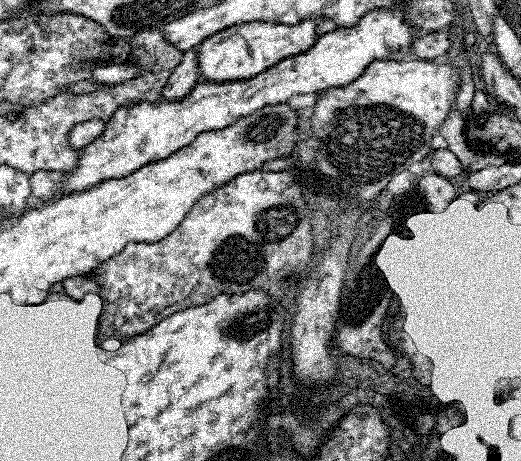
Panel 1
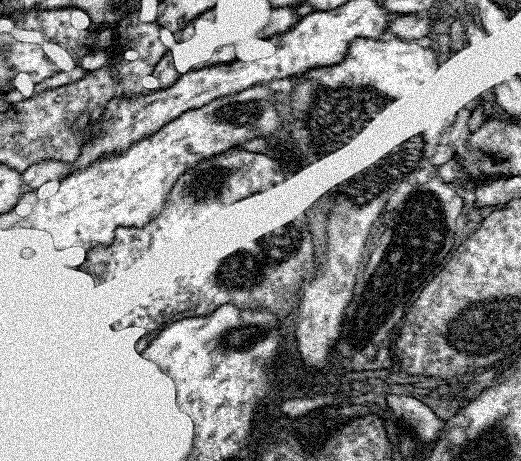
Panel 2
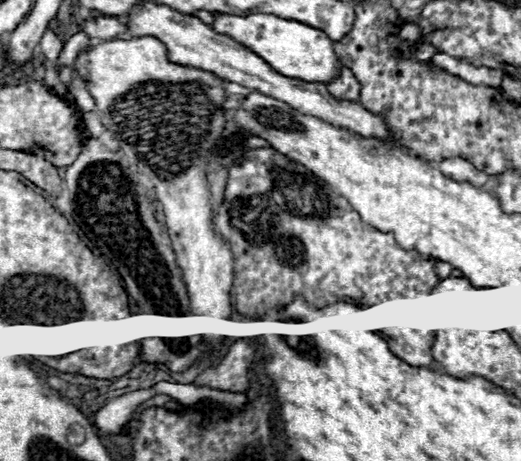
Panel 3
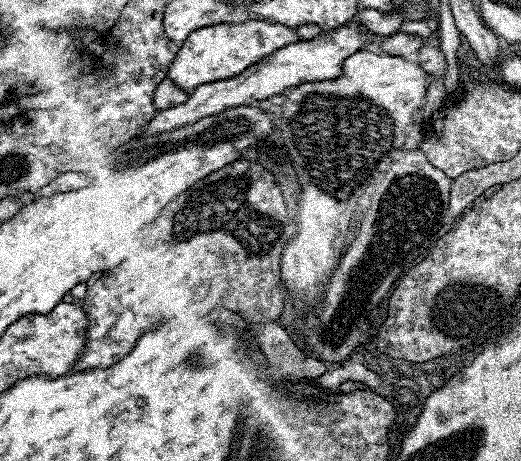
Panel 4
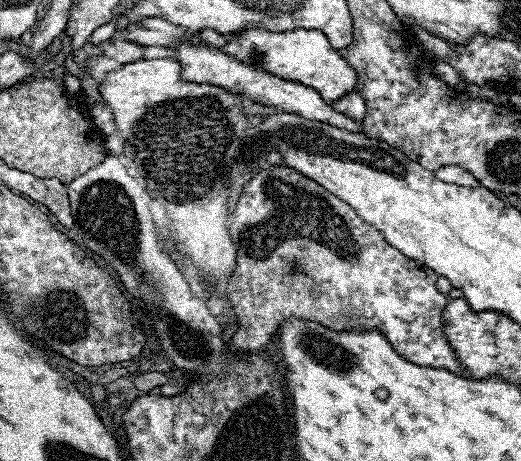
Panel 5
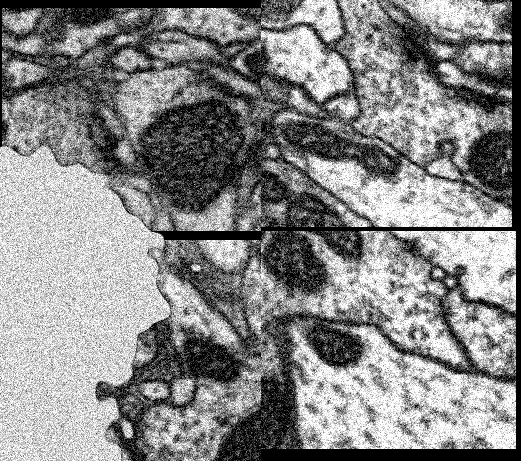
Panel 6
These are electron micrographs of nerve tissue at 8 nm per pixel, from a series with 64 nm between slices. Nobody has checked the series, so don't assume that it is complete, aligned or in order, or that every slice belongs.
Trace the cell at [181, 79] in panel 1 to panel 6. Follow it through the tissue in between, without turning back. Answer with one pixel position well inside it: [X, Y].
[344, 107]

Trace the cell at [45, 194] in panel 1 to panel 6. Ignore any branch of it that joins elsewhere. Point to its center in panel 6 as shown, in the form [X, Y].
[441, 167]

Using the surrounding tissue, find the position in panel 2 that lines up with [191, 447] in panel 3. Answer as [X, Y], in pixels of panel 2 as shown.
[336, 450]

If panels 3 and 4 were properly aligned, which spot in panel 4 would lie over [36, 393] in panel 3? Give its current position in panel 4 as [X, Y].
[482, 374]

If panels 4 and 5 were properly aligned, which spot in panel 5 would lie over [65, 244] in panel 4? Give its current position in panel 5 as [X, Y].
[459, 239]

